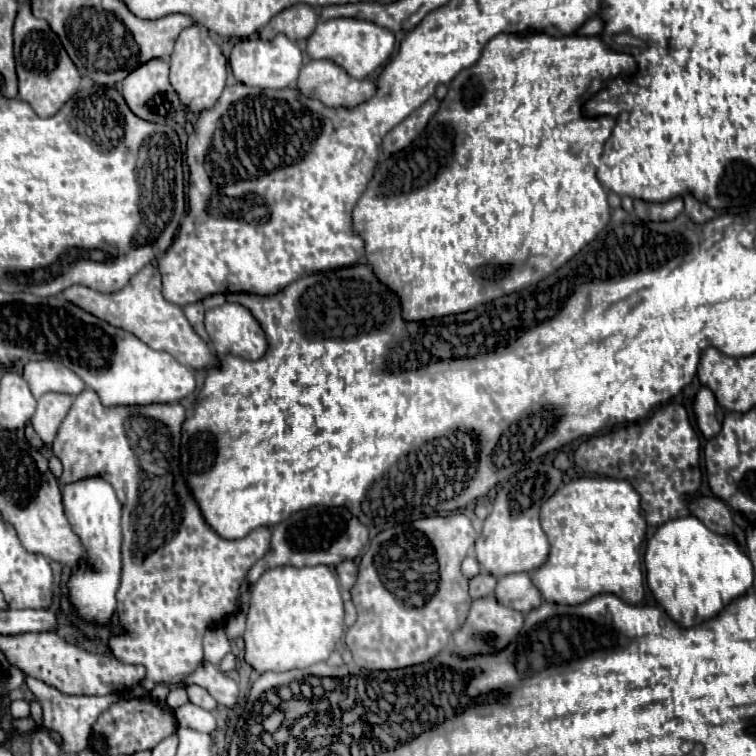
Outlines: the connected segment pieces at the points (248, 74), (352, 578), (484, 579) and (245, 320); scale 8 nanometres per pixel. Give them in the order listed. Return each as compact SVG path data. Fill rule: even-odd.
M277 35L271 41L261 41L261 39L241 39L235 43L231 57L231 71L237 81L249 85L249 87L261 87L261 89L285 89L285 87L295 87L297 77L303 65L303 55L301 49L295 41L287 39L285 35Z
M341 561L335 567L335 573L339 577L339 583L343 589L351 589L357 581L357 565L353 561Z
M479 573L477 577L473 577L469 581L469 595L471 599L481 599L481 597L487 597L487 595L493 595L495 591L495 583L497 579L489 573Z
M225 303L221 307L209 309L205 313L205 329L209 333L211 345L219 355L237 355L243 359L261 359L267 351L267 339L265 331L259 325L259 321L253 317L253 313L243 307L241 303Z

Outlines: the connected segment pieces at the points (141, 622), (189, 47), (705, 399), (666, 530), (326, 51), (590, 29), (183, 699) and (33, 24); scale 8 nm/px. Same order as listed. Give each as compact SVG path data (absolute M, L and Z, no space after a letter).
M93 389L81 391L67 417L63 419L57 437L51 445L53 455L63 463L61 485L75 483L87 477L101 477L113 485L121 503L121 585L117 591L117 615L123 633L113 635L109 647L113 655L129 665L143 665L147 677L143 687L179 683L203 663L203 635L207 629L223 623L237 611L241 587L247 581L249 569L269 551L271 529L259 527L259 533L249 533L243 539L219 537L203 519L203 513L179 473L179 443L185 409L179 403L157 403L145 407L103 407Z
M201 25L183 29L171 53L171 83L187 111L205 111L219 99L227 81L227 59L215 37Z
M701 387L701 391L695 397L695 415L697 415L697 427L701 433L711 439L721 431L721 417L719 417L719 405L715 401L713 391L707 387Z
M693 515L671 519L657 529L645 549L645 569L653 597L683 629L719 615L753 585L753 565L739 543L709 531Z
M361 19L319 21L313 35L307 39L307 53L311 59L333 59L333 63L341 63L341 67L345 67L349 75L357 75L357 79L365 79L375 69L383 67L393 49L395 35L389 29Z
M597 15L597 17L589 19L589 23L585 23L585 25L579 29L579 33L581 33L581 35L599 35L599 33L603 31L603 27L605 27L605 21Z
M173 689L173 691L169 693L169 697L167 697L167 703L169 703L173 709L177 709L177 707L185 705L187 701L189 701L189 699L187 699L185 689Z
M23 3L17 11L13 39L15 39L17 77L19 77L19 97L27 101L41 117L55 115L65 105L65 101L69 101L79 91L81 77L73 61L65 53L57 35L51 31L49 23L45 23L45 19L37 19L31 13L29 3Z

